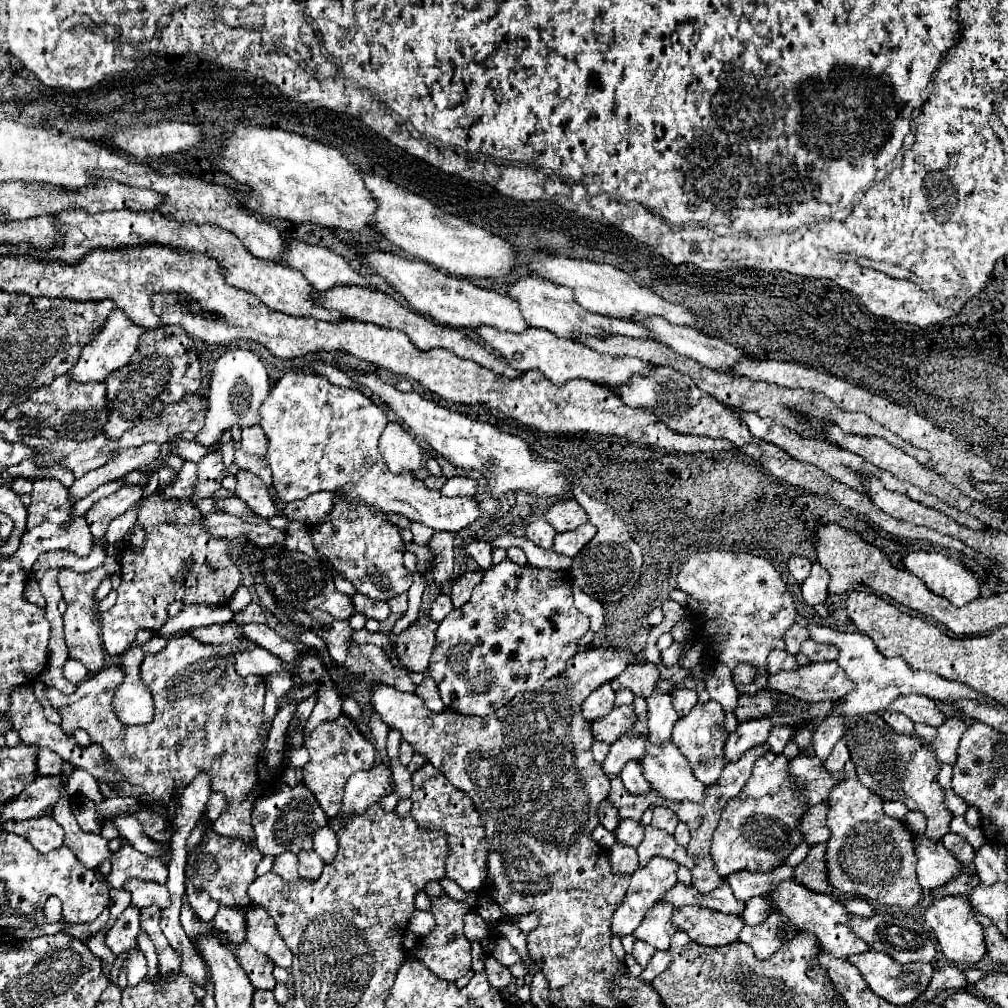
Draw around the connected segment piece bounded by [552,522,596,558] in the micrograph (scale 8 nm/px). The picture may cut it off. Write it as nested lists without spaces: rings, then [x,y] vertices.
[[[586,522],[586,524],[578,526],[578,528],[570,530],[570,532],[556,534],[552,550],[556,554],[564,554],[564,556],[574,558],[582,550],[582,546],[586,546],[594,538],[594,534],[596,534],[596,528],[590,522]]]

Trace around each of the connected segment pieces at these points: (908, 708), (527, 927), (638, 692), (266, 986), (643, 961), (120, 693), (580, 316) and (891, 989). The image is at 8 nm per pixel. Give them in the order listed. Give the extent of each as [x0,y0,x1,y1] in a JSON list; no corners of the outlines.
[[888,694,946,726],[500,912,540,934],[610,662,660,696],[235,942,276,990],[632,942,656,968],[114,646,152,724],[508,276,652,338],[848,950,934,1004]]

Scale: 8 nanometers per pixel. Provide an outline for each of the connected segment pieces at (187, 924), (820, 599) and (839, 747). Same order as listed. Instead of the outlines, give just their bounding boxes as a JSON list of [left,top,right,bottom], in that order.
[[180,894,236,950],[802,562,830,606],[826,740,854,774]]

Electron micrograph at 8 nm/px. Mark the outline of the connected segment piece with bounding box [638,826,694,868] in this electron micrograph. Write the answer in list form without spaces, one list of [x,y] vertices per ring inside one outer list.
[[[644,826],[644,838],[638,846],[638,856],[640,856],[640,866],[644,866],[650,860],[650,856],[664,856],[678,864],[684,864],[686,868],[694,866],[692,858],[686,854],[686,848],[676,844],[672,834],[654,826]]]

